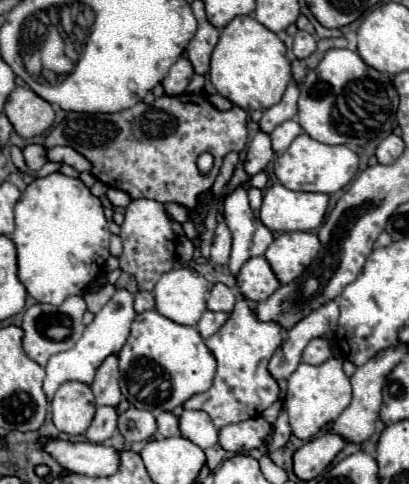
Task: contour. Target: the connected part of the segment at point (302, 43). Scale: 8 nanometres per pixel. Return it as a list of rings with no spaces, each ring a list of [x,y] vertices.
[[[298,31],[294,35],[294,49],[292,51],[294,51],[296,59],[306,59],[314,49],[316,49],[316,37],[314,35],[310,35],[306,31]]]

